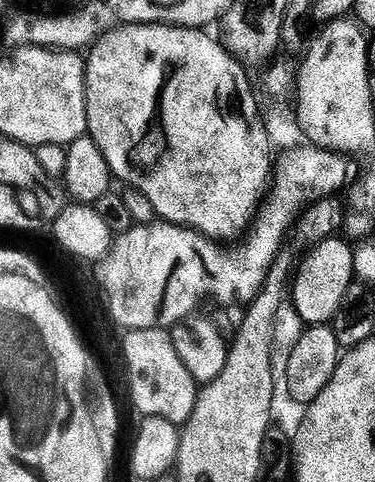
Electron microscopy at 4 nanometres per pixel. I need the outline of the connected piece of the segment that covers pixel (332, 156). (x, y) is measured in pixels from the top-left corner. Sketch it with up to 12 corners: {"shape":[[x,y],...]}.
{"shape":[[306,145],[278,156],[241,247],[262,291],[287,230],[348,186],[348,160]]}

